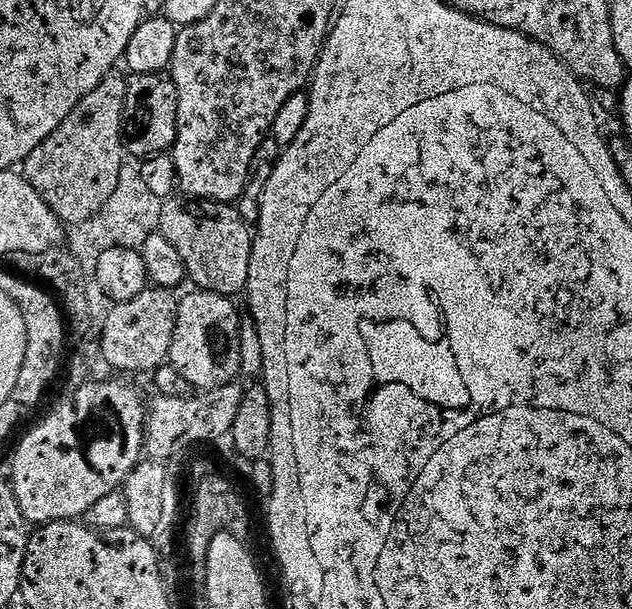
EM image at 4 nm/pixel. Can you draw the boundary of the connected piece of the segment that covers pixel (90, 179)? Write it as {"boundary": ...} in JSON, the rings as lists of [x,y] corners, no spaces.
{"boundary":[[[108,74],[100,81],[99,86],[90,90],[78,103],[73,106],[68,115],[47,133],[23,157],[22,175],[25,180],[38,190],[38,194],[54,210],[54,214],[61,222],[68,226],[75,226],[82,219],[90,218],[99,210],[106,198],[114,192],[119,180],[119,168],[126,159],[122,126],[122,102],[126,94],[127,79],[122,75]]]}

